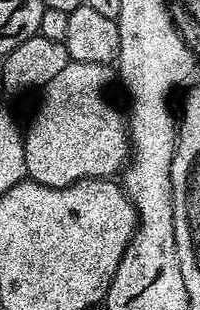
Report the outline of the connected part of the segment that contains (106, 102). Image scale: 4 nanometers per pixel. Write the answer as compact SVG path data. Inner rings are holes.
M70 60L67 68L43 87L41 107L33 118L29 130L24 131L25 173L32 181L47 184L51 188L63 188L84 178L108 178L122 173L131 157L131 143L127 133L127 118L117 111L109 99L109 81L115 78L115 70L109 64L83 64Z

